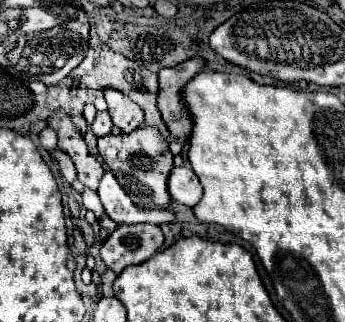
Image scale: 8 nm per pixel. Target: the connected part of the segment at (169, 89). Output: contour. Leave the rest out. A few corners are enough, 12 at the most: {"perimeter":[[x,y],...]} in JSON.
{"perimeter":[[191,58],[159,72],[159,108],[175,138],[193,130],[179,92],[207,66]]}

